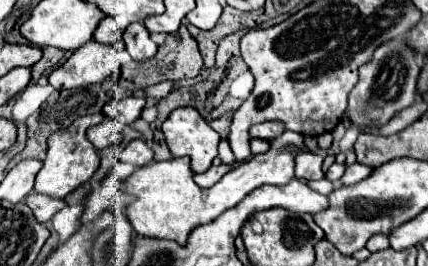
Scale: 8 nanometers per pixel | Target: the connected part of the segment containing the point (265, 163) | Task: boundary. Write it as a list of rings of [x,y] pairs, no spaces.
[[[284,131],[280,137],[274,137],[268,141],[270,143],[270,149],[266,153],[260,153],[260,155],[254,155],[250,157],[246,163],[240,163],[236,169],[228,171],[214,187],[210,189],[202,189],[194,183],[194,175],[192,175],[192,169],[190,169],[190,163],[188,159],[180,157],[180,159],[168,159],[168,161],[152,161],[144,167],[138,167],[134,169],[134,173],[116,185],[116,191],[122,191],[122,193],[128,193],[134,197],[134,201],[128,203],[128,207],[124,209],[124,215],[128,217],[128,221],[132,223],[132,237],[152,237],[152,239],[170,239],[170,241],[176,241],[178,245],[186,245],[186,239],[188,239],[188,233],[192,231],[192,227],[198,227],[209,223],[216,219],[220,213],[224,213],[226,209],[234,207],[236,203],[240,203],[248,193],[252,193],[254,189],[262,187],[262,185],[286,185],[288,181],[294,179],[294,149],[302,149],[304,147],[304,137],[300,133],[292,133],[292,131]]]

